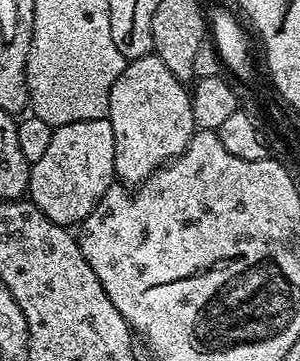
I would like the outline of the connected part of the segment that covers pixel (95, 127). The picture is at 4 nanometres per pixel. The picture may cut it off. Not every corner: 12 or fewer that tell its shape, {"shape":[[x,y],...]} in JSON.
{"shape":[[109,117],[54,127],[29,201],[80,224],[115,185]]}

